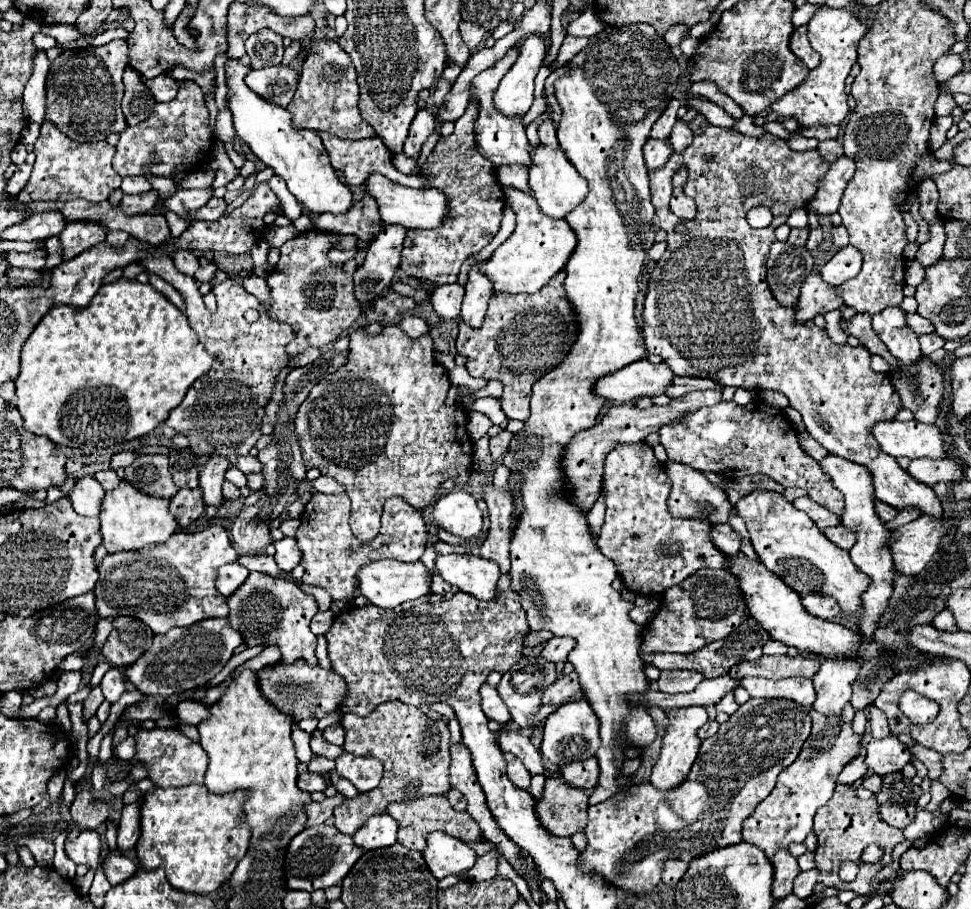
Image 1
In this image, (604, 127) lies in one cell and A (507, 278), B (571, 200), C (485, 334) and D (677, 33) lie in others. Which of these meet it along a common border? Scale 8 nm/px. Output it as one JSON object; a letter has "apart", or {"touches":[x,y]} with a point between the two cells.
{"A":{"touches":[575,238]},"B":{"touches":[579,174]},"C":{"touches":[569,347]},"D":{"touches":[666,42]}}

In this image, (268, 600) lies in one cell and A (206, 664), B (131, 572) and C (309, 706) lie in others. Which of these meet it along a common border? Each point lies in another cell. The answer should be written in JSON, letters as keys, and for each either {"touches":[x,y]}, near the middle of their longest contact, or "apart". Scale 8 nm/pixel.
{"A":{"touches":[235,629]},"B":{"touches":[228,608]},"C":{"touches":[299,660]}}

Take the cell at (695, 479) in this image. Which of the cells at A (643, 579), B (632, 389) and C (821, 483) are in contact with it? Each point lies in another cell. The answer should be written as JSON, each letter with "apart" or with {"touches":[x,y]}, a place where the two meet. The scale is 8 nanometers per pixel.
{"A":{"touches":[667,503]},"B":"apart","C":{"touches":[686,465]}}

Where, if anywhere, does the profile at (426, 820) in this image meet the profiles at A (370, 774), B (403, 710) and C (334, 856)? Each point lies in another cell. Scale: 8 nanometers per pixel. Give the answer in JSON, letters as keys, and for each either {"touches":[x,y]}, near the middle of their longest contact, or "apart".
{"A":"apart","B":{"touches":[412,800]},"C":"apart"}

